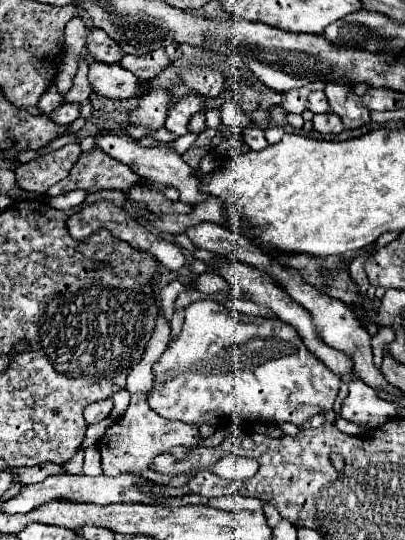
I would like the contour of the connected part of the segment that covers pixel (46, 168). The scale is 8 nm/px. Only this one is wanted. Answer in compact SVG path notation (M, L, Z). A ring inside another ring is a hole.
M66 144L60 150L42 154L32 162L16 166L16 184L22 190L46 194L48 188L60 180L64 180L76 160L80 158L82 150L78 144Z

